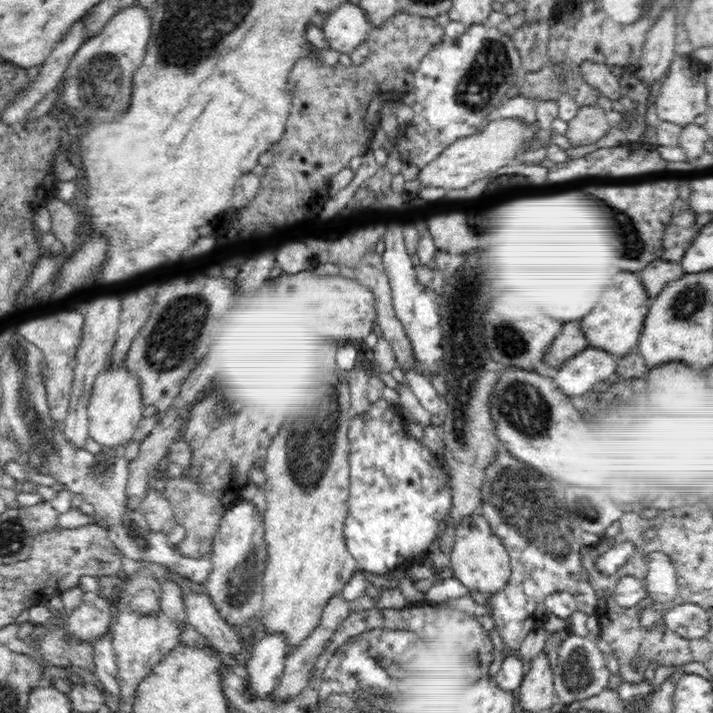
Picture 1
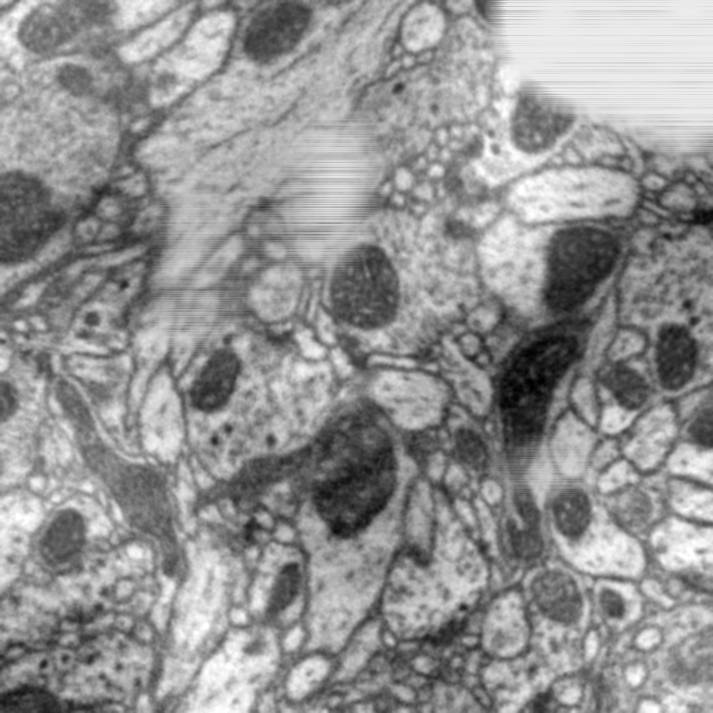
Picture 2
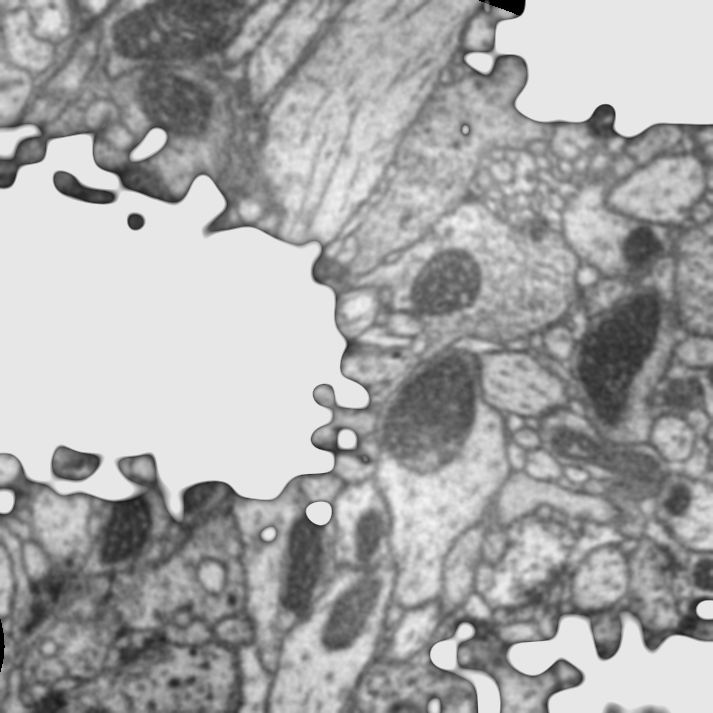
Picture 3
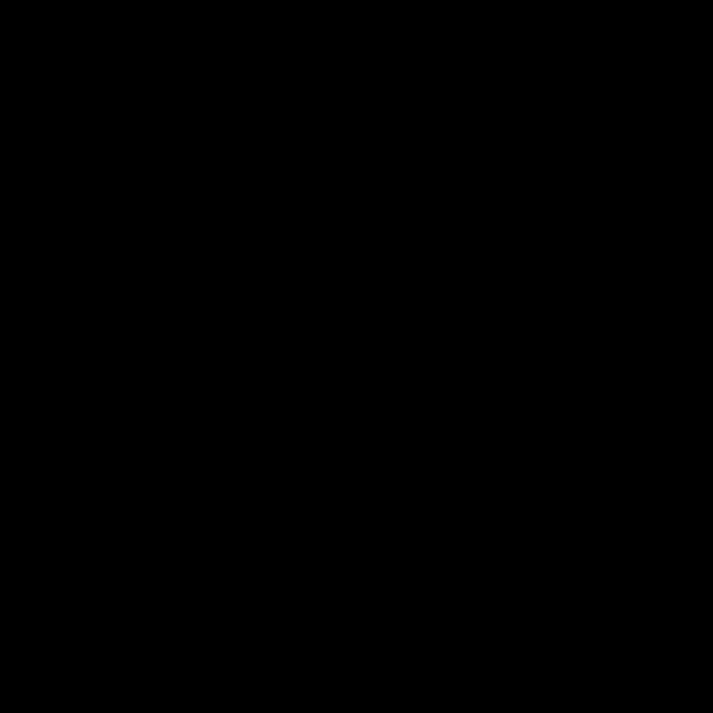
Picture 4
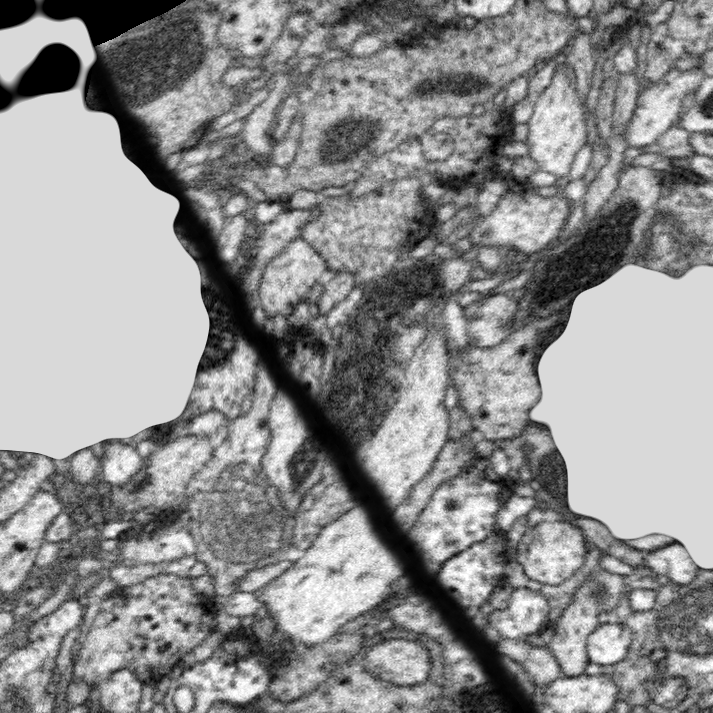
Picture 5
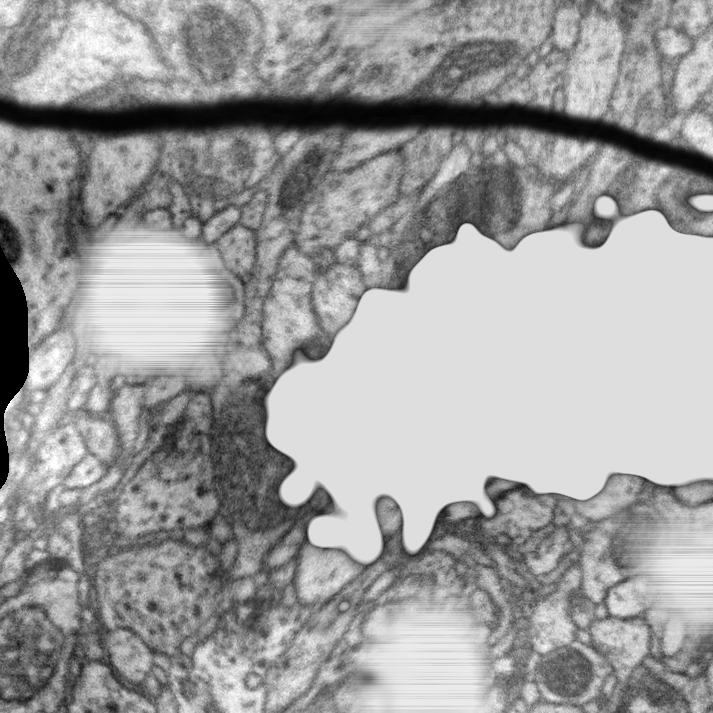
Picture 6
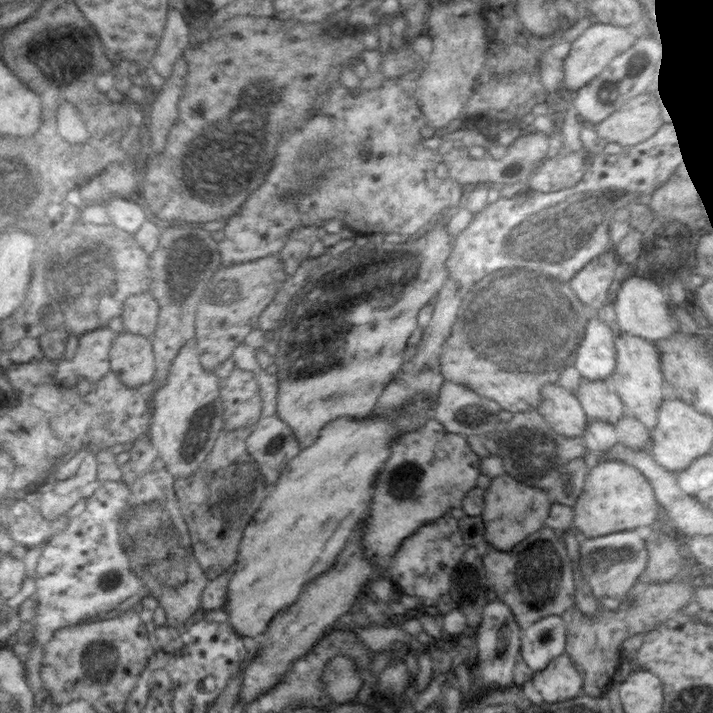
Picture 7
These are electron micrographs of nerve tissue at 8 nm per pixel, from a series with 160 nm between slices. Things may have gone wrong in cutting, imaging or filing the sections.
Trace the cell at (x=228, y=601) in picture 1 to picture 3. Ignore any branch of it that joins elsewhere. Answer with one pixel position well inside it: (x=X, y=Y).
(x=362, y=517)

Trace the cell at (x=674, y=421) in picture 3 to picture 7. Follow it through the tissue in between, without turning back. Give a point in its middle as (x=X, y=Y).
(x=563, y=413)

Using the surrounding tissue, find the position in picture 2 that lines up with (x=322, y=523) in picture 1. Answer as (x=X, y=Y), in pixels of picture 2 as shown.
(x=355, y=588)

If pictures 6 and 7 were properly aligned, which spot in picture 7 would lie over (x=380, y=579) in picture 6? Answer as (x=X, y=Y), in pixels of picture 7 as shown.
(x=284, y=651)

